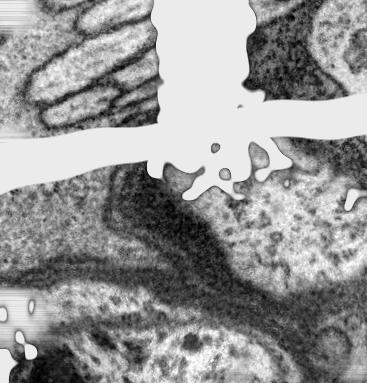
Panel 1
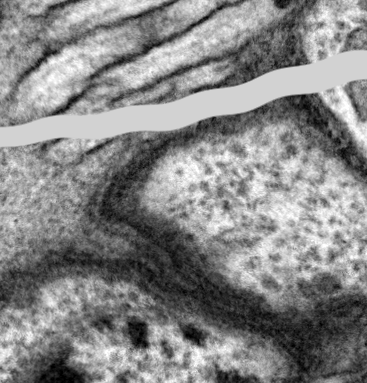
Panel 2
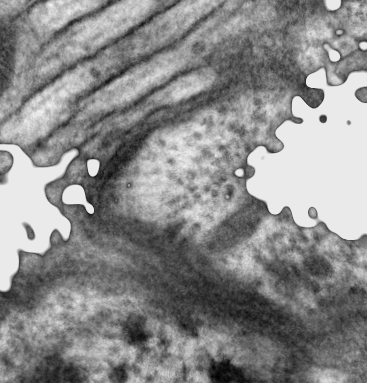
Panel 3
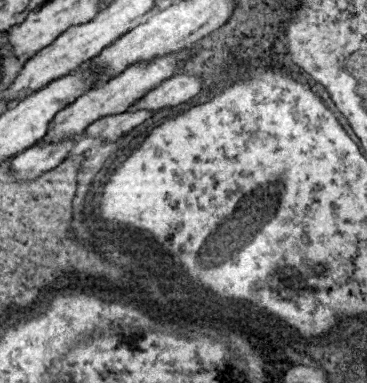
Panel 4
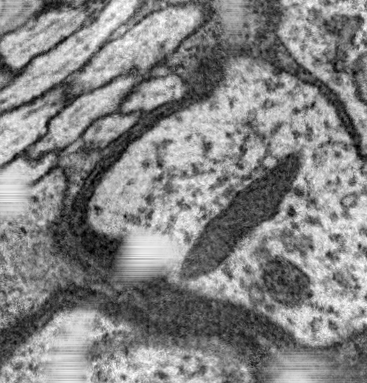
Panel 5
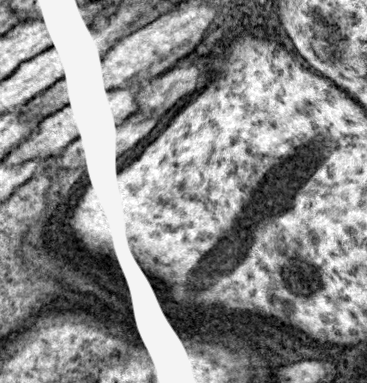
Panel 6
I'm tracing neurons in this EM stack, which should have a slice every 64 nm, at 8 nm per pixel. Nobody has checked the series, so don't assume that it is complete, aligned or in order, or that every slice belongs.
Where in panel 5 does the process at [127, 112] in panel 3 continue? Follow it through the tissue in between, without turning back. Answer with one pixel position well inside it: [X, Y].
[105, 131]

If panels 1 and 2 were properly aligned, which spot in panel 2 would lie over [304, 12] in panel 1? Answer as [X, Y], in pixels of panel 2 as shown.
[303, 16]

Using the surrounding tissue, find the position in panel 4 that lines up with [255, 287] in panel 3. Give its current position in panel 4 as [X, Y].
[255, 293]

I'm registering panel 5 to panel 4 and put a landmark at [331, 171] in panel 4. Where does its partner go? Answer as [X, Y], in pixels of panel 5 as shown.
[328, 173]

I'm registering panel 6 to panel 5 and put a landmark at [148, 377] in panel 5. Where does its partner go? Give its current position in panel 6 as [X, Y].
[139, 380]

